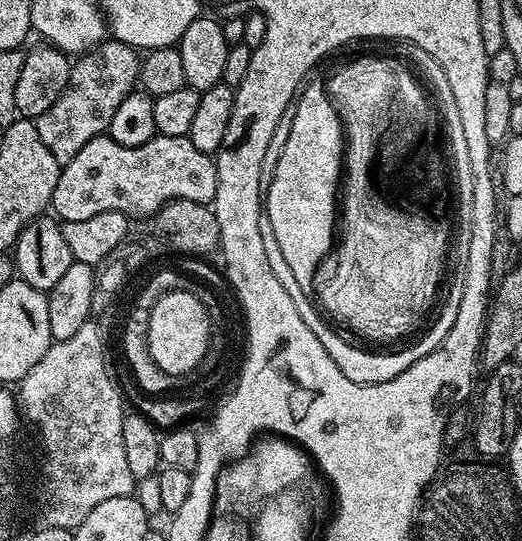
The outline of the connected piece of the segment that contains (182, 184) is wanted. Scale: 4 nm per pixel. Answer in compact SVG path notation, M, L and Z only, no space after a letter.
M103 135L92 139L76 159L61 166L52 209L62 221L92 219L100 211L120 211L131 219L149 219L161 205L176 199L192 199L201 205L213 202L217 182L215 158L196 151L189 137L155 135L140 147L124 147Z

